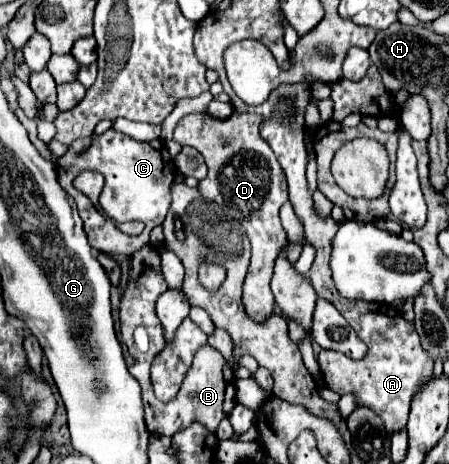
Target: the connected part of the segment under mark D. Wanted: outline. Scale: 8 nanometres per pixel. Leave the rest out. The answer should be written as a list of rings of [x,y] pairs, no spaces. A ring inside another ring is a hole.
[[[237,112],[227,120],[217,120],[211,114],[187,114],[175,126],[175,140],[199,150],[209,168],[205,180],[197,184],[201,196],[215,202],[231,220],[241,222],[249,236],[251,264],[243,284],[243,306],[245,314],[257,324],[273,314],[275,302],[269,282],[273,264],[287,246],[287,234],[279,220],[279,208],[287,202],[287,182],[273,150],[259,138],[259,126],[261,116]]]

